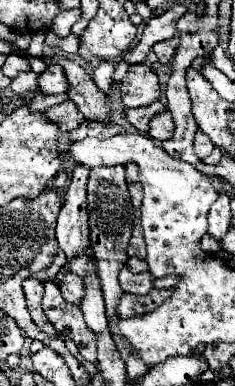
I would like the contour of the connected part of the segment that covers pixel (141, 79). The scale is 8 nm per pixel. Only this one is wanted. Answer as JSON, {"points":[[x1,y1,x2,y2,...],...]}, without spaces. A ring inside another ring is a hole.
{"points":[[129,65,127,75,121,83,121,99,125,107,143,107,157,101,161,95,159,77,149,65]]}

